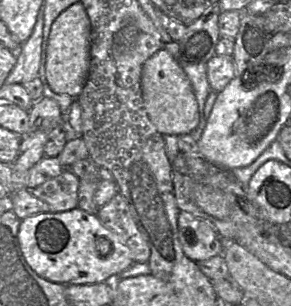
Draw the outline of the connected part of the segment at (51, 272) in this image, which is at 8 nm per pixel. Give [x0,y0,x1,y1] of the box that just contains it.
[18,207,135,285]

